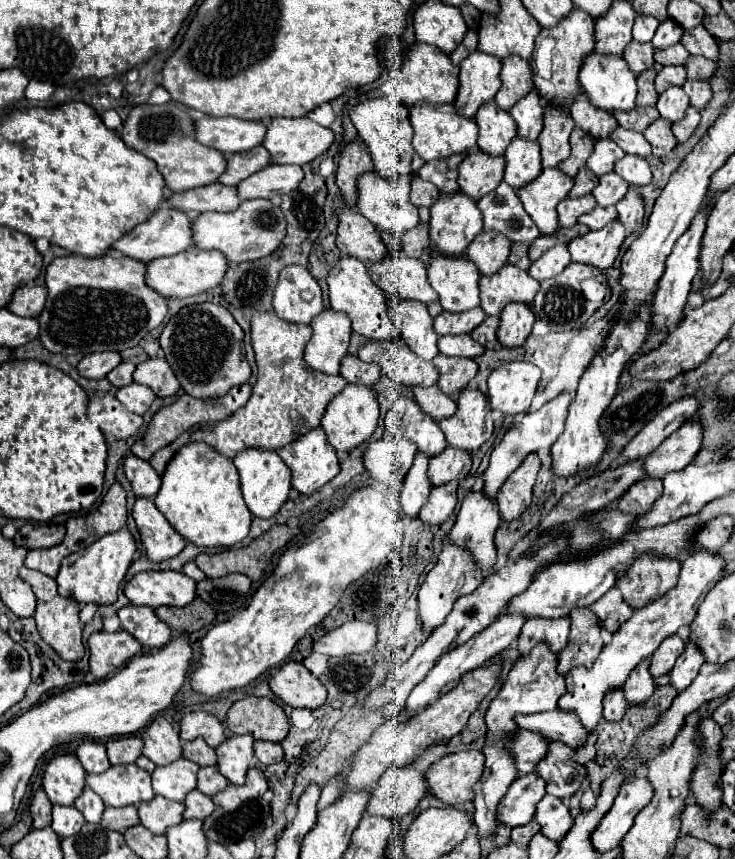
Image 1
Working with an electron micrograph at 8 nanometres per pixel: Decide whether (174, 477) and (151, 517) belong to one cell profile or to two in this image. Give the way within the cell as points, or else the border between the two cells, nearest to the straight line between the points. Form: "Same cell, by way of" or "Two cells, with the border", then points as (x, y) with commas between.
Two cells, with the border (153, 499), (157, 510), (165, 516), (167, 522), (186, 540), (186, 543)

